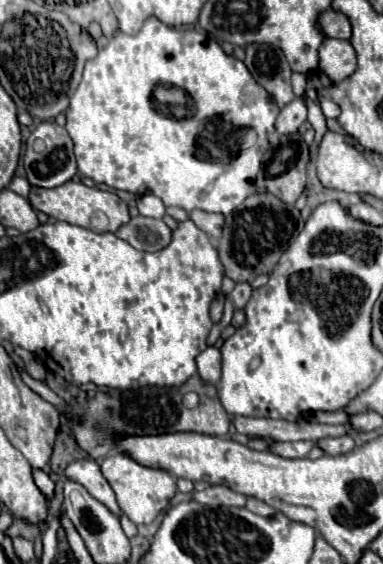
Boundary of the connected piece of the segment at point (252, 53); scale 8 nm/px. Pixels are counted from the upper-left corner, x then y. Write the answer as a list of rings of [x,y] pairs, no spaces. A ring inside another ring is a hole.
[[[250,44],[246,48],[244,64],[254,80],[264,90],[268,90],[268,94],[280,108],[294,100],[294,92],[290,86],[292,70],[280,48],[268,44]]]

